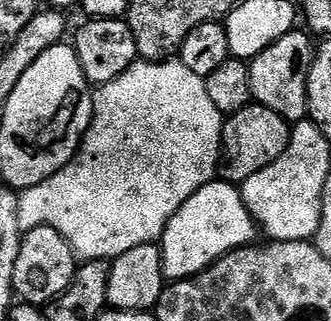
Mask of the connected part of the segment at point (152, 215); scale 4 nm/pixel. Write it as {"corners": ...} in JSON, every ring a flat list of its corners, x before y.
{"corners":[[136,60,117,80,98,87,93,97,95,111,79,153,49,180,19,194,17,220,23,232,42,226,61,232,80,259,113,260,129,248,158,243,181,204,205,184,216,181,225,115,213,104,207,80,178,60]]}

